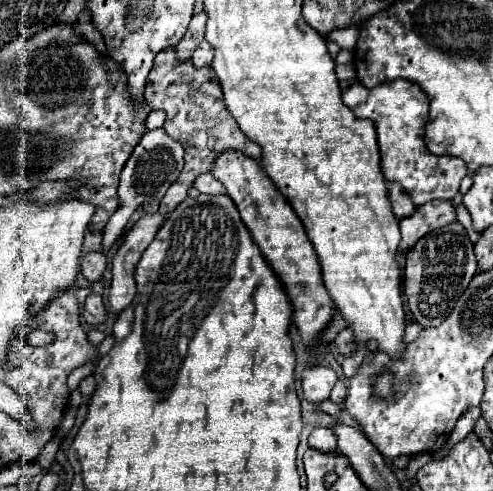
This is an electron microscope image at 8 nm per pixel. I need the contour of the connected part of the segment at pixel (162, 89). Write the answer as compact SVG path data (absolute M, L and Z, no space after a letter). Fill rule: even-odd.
M168 47L160 51L154 59L154 67L148 75L146 89L144 89L146 103L150 103L152 109L164 109L166 111L166 123L164 129L170 137L178 139L182 147L186 149L186 165L176 179L176 183L166 191L166 195L160 201L160 213L170 213L176 205L180 205L188 191L192 189L196 177L200 173L210 173L214 167L214 161L224 151L240 151L256 161L262 159L262 147L258 147L254 141L250 141L240 127L236 125L234 117L224 107L222 89L212 79L212 69L196 69L190 59L180 61L174 53L174 47Z

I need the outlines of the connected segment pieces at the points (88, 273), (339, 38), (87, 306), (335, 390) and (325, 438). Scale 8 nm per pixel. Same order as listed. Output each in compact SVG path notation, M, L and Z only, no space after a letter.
M88 253L84 259L82 259L82 265L80 265L84 277L94 283L94 281L100 281L104 271L106 271L106 255L102 253Z
M356 27L336 29L336 31L332 31L326 39L328 39L328 41L338 43L338 45L340 45L340 49L354 51L354 47L356 47L356 39L358 39L358 29L356 29Z
M92 293L84 303L84 319L86 319L86 323L100 325L100 323L106 321L106 317L108 317L108 311L104 307L102 297L98 293Z
M338 381L334 387L332 387L332 391L330 391L330 401L332 403L336 403L336 405L342 405L344 403L344 399L346 399L346 383L344 381Z
M320 427L318 433L310 433L308 435L308 443L312 449L318 449L318 451L326 451L326 453L334 453L336 451L336 439L334 439L334 433L326 427Z

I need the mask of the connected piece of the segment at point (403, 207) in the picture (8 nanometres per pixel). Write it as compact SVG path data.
M386 183L386 191L388 191L388 199L392 205L392 213L400 219L400 217L408 217L412 215L412 211L416 209L412 199L406 195L404 187L398 183Z

